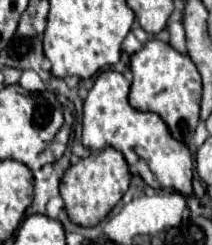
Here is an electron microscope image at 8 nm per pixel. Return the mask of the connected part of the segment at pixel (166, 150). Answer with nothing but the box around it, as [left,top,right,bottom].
[82,71,194,195]

